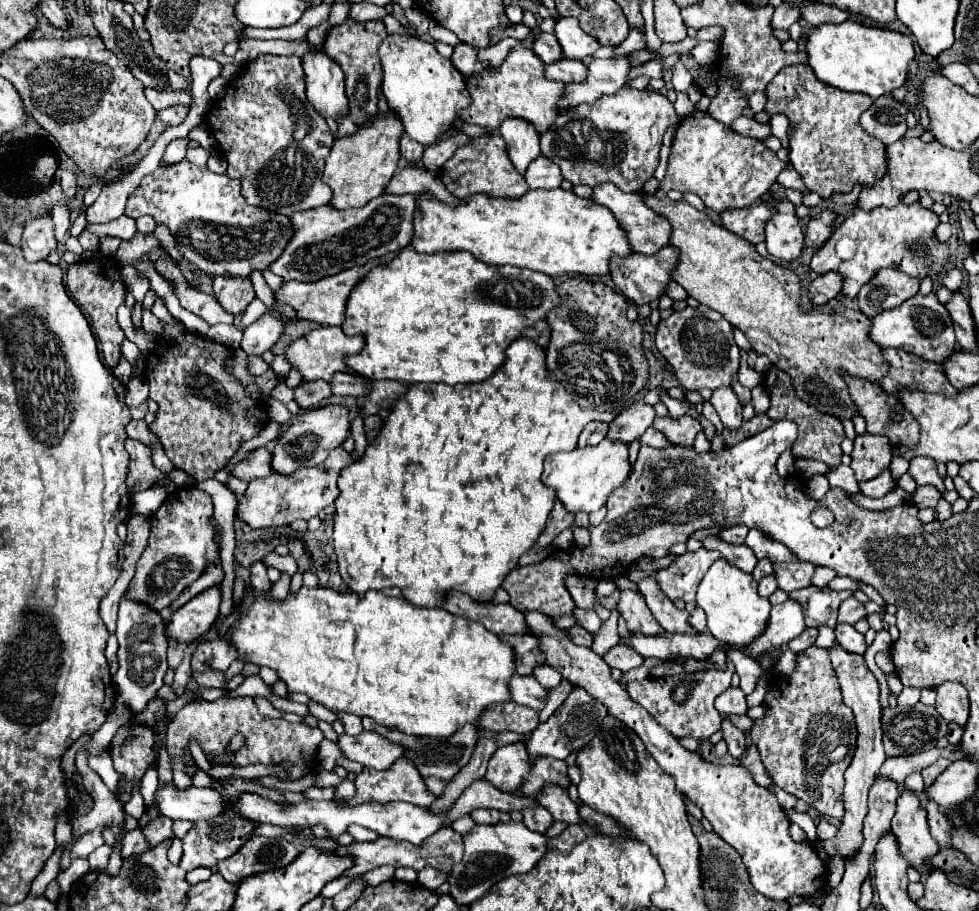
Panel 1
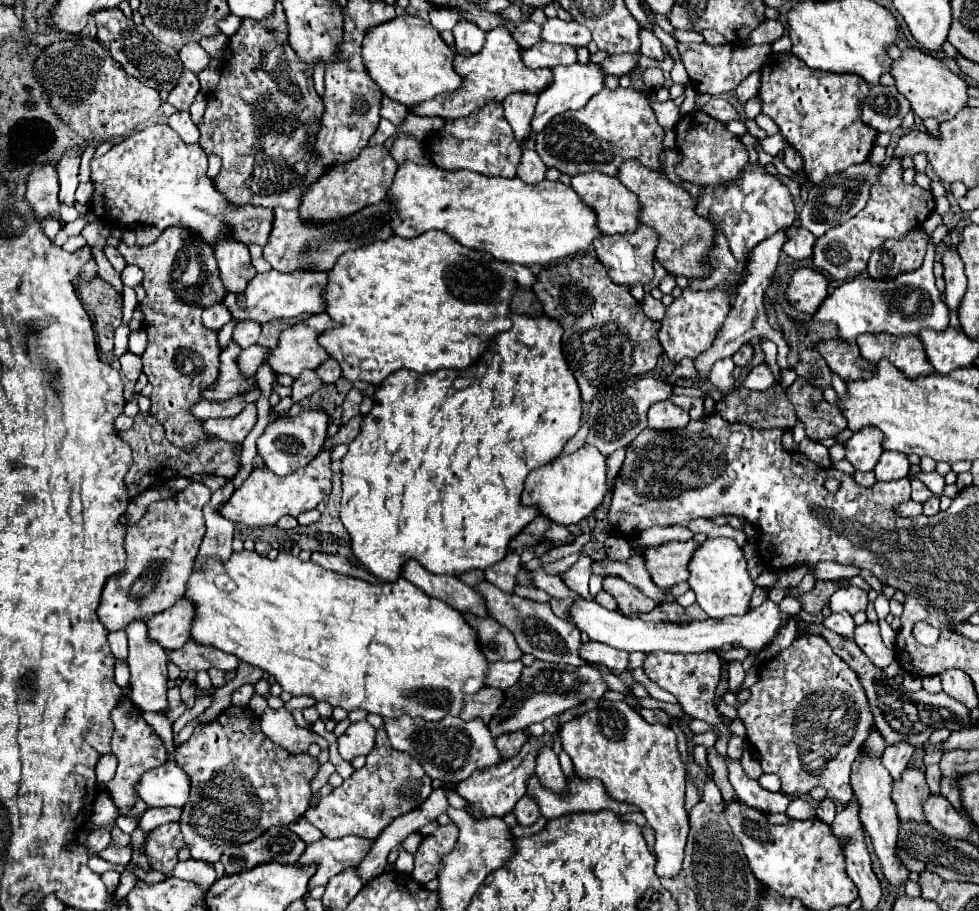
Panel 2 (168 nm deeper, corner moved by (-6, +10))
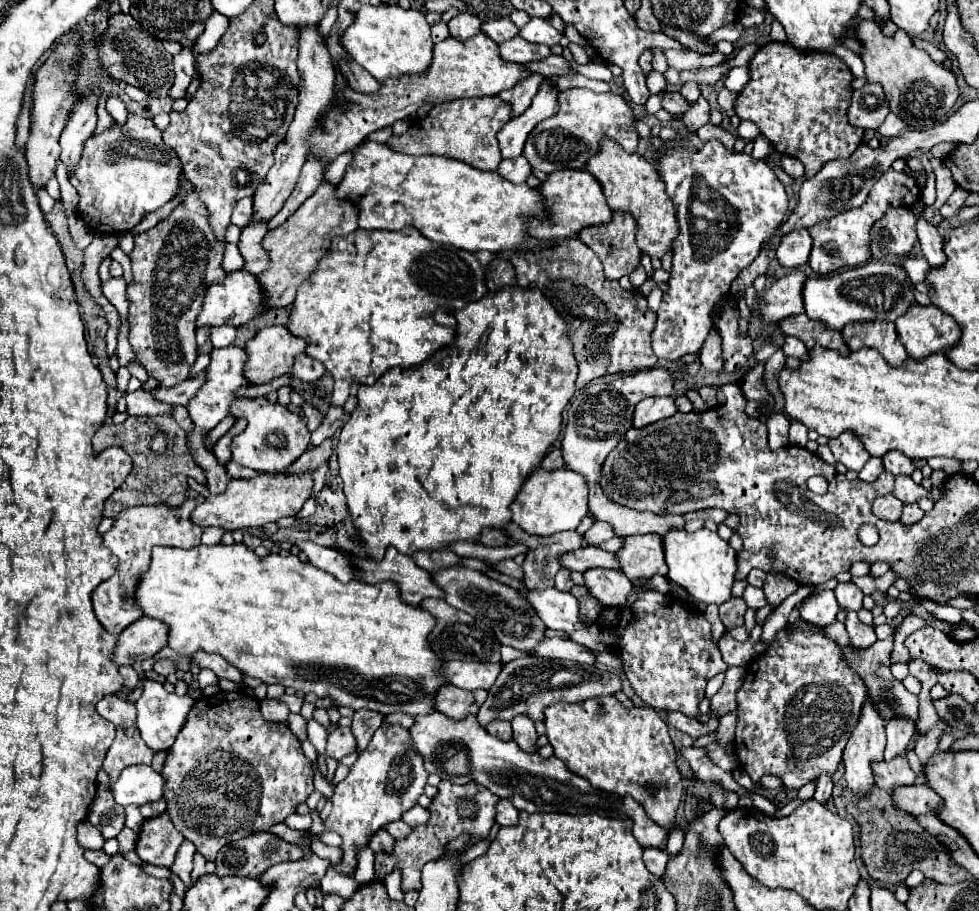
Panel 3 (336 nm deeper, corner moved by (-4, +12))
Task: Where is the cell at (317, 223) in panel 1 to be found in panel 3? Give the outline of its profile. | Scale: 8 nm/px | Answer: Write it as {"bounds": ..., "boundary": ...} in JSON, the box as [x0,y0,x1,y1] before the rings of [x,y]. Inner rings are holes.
{"bounds":[238,221,270,275],"boundary":[[[258,221],[258,223],[242,229],[238,249],[246,261],[244,271],[260,275],[262,271],[266,271],[266,267],[270,267],[270,257],[266,255],[264,247],[262,247],[262,239],[264,239],[266,231],[268,231],[266,221]]]}

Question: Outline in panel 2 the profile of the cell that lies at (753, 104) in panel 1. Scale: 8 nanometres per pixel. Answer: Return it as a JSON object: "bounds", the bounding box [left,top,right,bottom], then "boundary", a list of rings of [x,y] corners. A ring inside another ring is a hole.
{"bounds":[744,95,762,119],"boundary":[[[758,95],[748,100],[744,105],[745,116],[749,119],[754,119],[757,115],[761,113],[762,102]]]}

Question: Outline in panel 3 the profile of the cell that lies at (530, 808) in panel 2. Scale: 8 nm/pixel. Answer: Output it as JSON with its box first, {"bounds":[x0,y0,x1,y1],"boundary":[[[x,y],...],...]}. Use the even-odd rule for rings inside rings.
{"bounds":[496,799,520,825],"boundary":[[[502,799],[502,803],[498,803],[496,807],[498,807],[496,821],[498,821],[500,825],[518,825],[520,811],[518,811],[512,803],[506,803],[506,799]]]}

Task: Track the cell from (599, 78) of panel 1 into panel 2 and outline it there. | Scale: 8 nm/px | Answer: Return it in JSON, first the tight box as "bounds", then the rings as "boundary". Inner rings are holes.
{"bounds":[522,61,604,149],"boundary":[[[588,61],[588,63],[574,63],[570,67],[554,67],[552,69],[554,73],[554,79],[552,83],[548,85],[548,89],[544,89],[540,95],[538,95],[538,105],[536,105],[536,113],[532,117],[532,133],[530,137],[522,143],[522,149],[534,149],[534,141],[536,141],[536,135],[548,125],[548,121],[564,111],[576,111],[580,107],[586,105],[586,101],[596,95],[600,89],[604,89],[604,73],[600,71],[600,65]]]}

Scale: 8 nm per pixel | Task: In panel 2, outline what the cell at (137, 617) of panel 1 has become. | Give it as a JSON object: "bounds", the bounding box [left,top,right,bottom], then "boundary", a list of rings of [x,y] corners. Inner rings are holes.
{"bounds":[128,621,168,713],"boundary":[[[144,621],[132,623],[128,629],[128,645],[130,645],[130,655],[128,655],[128,667],[132,673],[132,701],[136,703],[138,709],[142,711],[154,711],[154,713],[166,713],[168,711],[168,701],[166,701],[166,651],[160,649],[160,645],[152,645],[148,641],[148,633],[144,633]]]}

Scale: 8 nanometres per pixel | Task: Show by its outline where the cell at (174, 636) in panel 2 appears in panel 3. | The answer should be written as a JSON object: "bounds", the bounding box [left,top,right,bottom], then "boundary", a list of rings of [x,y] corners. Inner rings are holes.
{"bounds":[114,617,170,665],"boundary":[[[142,617],[138,623],[132,623],[126,627],[116,643],[114,649],[114,663],[116,665],[138,665],[144,659],[158,653],[162,647],[166,647],[170,627],[162,625],[156,619]]]}

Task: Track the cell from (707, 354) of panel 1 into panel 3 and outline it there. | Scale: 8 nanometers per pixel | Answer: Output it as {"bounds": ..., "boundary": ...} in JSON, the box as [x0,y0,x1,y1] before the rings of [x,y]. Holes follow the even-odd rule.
{"bounds":[652,141,788,361],"boundary":[[[708,141],[702,151],[674,147],[666,151],[658,163],[658,173],[666,183],[666,193],[676,205],[680,235],[674,241],[674,267],[668,281],[670,289],[656,311],[658,321],[652,333],[652,349],[658,359],[678,361],[682,355],[698,353],[702,349],[706,333],[714,327],[716,303],[730,293],[730,285],[738,277],[740,269],[748,267],[756,259],[762,243],[784,221],[788,211],[788,195],[782,181],[764,159],[754,159],[744,153],[728,153],[720,141]]]}

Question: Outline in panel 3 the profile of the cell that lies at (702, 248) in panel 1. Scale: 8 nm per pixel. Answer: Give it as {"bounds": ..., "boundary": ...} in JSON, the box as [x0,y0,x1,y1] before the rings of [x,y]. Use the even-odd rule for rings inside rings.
{"bounds":[586,139,678,259],"boundary":[[[606,139],[600,153],[586,163],[586,171],[590,171],[600,181],[612,211],[624,211],[636,219],[636,239],[642,253],[658,259],[672,253],[672,243],[678,235],[678,217],[670,197],[666,195],[662,179],[658,179],[658,171],[650,161],[638,153],[626,153],[618,143]]]}

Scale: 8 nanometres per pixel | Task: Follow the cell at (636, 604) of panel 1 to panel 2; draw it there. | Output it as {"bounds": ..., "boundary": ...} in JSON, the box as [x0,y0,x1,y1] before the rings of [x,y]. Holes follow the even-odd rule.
{"bounds":[602,577,656,615],"boundary":[[[604,577],[602,589],[608,591],[614,597],[618,609],[626,615],[630,615],[630,613],[648,613],[656,607],[650,597],[646,597],[644,593],[640,593],[640,589],[636,589],[634,585],[628,585],[620,577]]]}

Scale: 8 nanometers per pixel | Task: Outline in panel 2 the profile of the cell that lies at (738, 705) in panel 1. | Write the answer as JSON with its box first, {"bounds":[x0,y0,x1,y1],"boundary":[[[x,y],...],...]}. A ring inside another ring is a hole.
{"bounds":[728,661,744,691],"boundary":[[[732,661],[732,663],[728,665],[728,673],[730,673],[730,677],[728,677],[728,689],[730,689],[730,691],[736,691],[736,689],[740,687],[740,683],[744,681],[742,663],[740,663],[740,661]]]}

